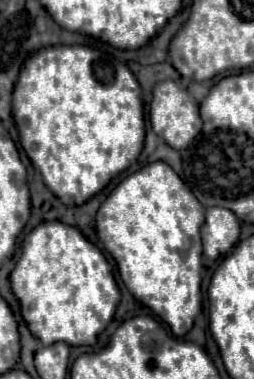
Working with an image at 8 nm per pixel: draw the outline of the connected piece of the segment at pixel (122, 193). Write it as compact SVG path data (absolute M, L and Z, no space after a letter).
M153 162L127 176L101 204L95 228L115 258L127 290L149 306L175 336L185 336L201 310L201 236L203 206L167 162Z

